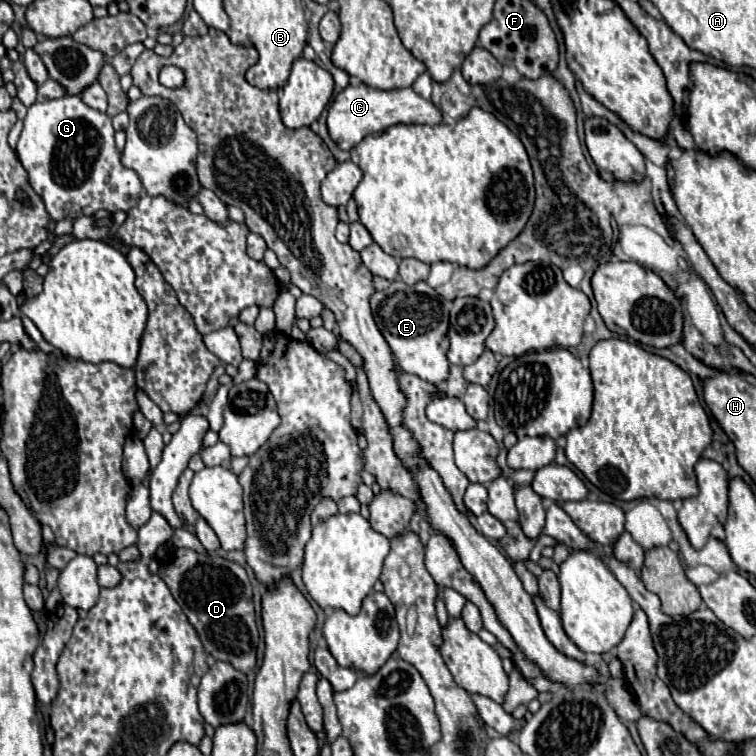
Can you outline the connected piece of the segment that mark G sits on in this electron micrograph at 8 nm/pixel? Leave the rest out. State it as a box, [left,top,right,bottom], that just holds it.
[17,97,143,221]

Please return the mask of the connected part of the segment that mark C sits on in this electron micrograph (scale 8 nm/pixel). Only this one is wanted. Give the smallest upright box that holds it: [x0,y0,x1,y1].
[327,85,441,149]

